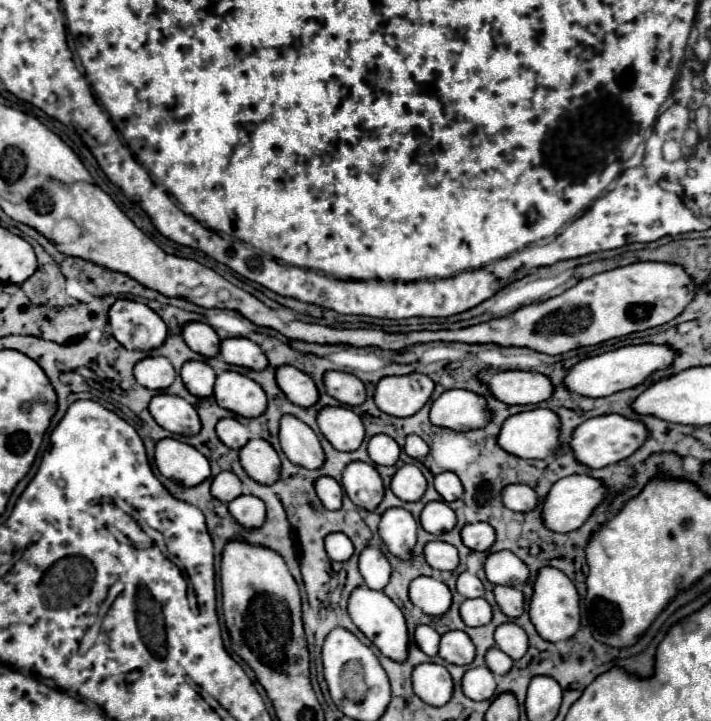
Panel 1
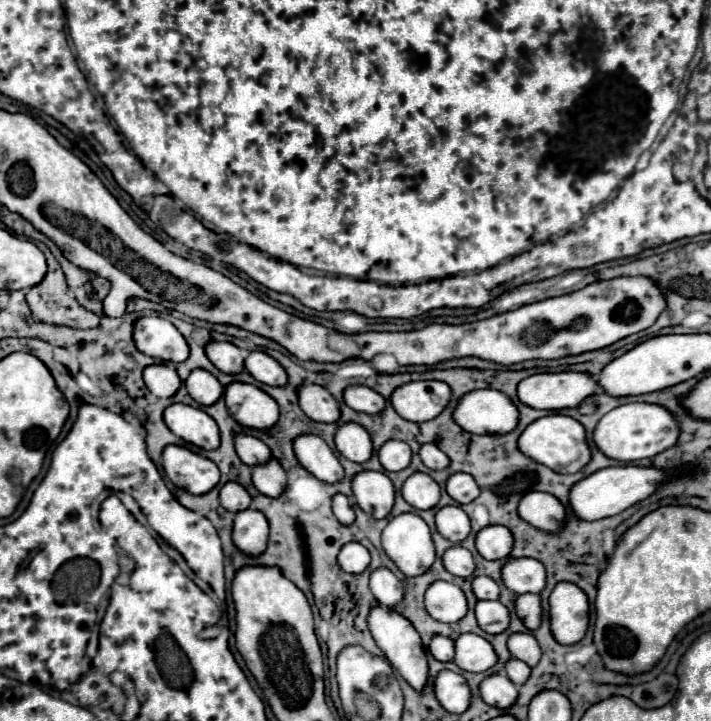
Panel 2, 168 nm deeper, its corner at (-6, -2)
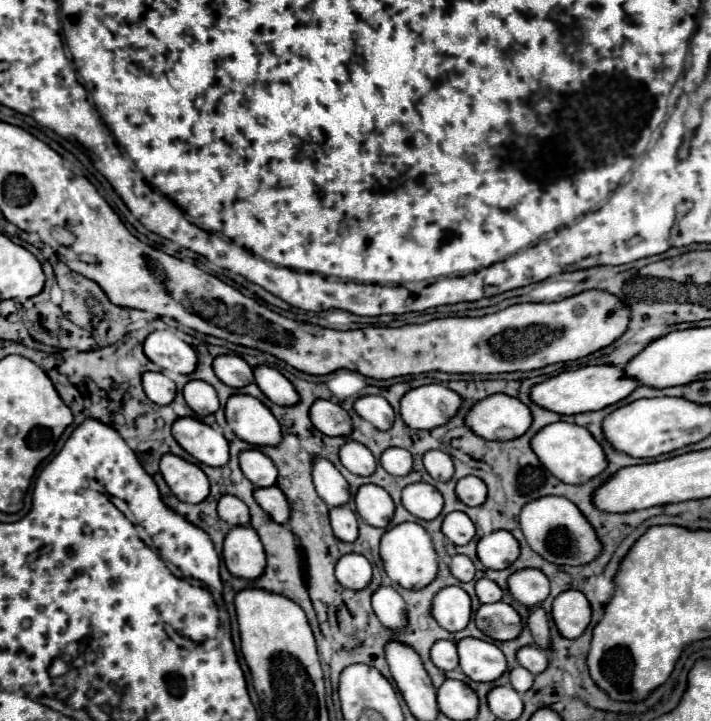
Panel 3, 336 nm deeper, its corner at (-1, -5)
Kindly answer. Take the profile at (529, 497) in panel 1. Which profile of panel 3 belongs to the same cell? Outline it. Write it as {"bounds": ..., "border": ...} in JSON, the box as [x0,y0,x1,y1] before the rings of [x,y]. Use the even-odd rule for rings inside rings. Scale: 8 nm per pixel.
{"bounds":[521,496,603,566],"border":[[[543,496],[525,504],[521,510],[521,530],[525,534],[527,544],[541,558],[557,566],[583,566],[593,562],[603,552],[603,544],[599,542],[595,528],[567,498]]]}

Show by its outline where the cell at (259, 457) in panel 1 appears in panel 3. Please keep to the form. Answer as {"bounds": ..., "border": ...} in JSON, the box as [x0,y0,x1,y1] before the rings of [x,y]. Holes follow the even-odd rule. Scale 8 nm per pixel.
{"bounds":[255,486,289,524],"border":[[[271,486],[271,488],[257,488],[255,490],[255,498],[257,498],[257,504],[277,522],[277,524],[287,524],[289,522],[289,502],[285,498],[285,494],[277,488],[277,486]]]}

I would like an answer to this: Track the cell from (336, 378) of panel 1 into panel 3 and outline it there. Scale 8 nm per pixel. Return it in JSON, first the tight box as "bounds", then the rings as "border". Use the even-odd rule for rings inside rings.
{"bounds":[355,396,395,430],"border":[[[361,396],[355,402],[355,412],[371,422],[377,430],[389,430],[395,422],[395,412],[391,404],[381,396]]]}

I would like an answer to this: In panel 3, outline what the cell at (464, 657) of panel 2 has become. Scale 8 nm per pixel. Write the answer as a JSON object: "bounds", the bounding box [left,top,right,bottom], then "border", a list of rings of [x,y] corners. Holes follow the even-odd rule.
{"bounds":[457,638,507,682],"border":[[[463,638],[457,642],[459,668],[475,682],[493,682],[507,670],[503,652],[487,640]]]}

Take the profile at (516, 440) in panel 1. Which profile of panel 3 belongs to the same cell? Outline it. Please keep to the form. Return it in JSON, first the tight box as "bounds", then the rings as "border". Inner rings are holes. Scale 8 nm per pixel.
{"bounds":[533,422,607,484],"border":[[[569,422],[545,426],[541,432],[537,432],[533,436],[533,452],[543,462],[543,466],[565,484],[585,484],[607,468],[607,456],[603,452],[603,446],[591,436],[587,428]]]}

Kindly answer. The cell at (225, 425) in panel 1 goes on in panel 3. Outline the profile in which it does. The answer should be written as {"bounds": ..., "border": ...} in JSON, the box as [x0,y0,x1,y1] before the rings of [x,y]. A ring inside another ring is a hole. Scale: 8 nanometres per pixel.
{"bounds":[239,450,277,488],"border":[[[245,450],[239,456],[243,474],[253,482],[255,488],[269,488],[277,482],[277,468],[259,450]]]}

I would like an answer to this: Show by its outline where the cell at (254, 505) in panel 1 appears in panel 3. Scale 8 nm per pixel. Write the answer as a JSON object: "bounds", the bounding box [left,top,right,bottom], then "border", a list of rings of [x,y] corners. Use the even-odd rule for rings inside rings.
{"bounds":[223,526,265,580],"border":[[[235,526],[229,530],[223,548],[223,560],[231,576],[257,580],[265,570],[265,550],[251,526]]]}

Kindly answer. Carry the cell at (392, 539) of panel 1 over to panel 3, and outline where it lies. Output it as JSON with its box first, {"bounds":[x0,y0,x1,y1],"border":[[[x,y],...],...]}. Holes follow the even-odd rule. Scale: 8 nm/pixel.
{"bounds":[381,522,439,590],"border":[[[405,522],[399,526],[393,526],[391,530],[387,530],[381,538],[381,558],[385,562],[385,572],[387,576],[403,586],[403,588],[411,588],[411,590],[421,590],[425,586],[429,586],[439,570],[439,556],[433,548],[433,542],[427,534],[427,530],[415,522]]]}

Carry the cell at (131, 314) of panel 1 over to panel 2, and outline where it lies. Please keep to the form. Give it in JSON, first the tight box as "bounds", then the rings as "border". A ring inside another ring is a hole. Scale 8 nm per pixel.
{"bounds":[134,315,188,363],"border":[[[144,315],[134,321],[134,343],[138,351],[162,361],[178,363],[188,357],[186,339],[160,315]]]}

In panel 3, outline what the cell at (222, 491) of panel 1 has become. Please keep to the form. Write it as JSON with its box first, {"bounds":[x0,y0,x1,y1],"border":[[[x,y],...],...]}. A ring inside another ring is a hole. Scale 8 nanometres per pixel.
{"bounds":[217,494,249,528],"border":[[[229,494],[221,496],[217,512],[219,512],[221,520],[225,520],[231,528],[249,524],[249,508],[237,496],[229,496]]]}

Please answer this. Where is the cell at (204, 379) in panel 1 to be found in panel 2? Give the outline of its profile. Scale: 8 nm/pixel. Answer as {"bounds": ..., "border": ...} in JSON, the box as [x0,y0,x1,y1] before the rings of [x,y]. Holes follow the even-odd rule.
{"bounds":[186,369,224,405],"border":[[[194,369],[186,379],[186,387],[190,397],[200,405],[212,405],[224,393],[224,387],[220,385],[220,381],[206,369]]]}

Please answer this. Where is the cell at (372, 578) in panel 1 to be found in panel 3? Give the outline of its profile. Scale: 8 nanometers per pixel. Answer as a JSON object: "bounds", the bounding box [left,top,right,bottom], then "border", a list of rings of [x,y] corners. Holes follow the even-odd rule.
{"bounds":[373,586,407,630],"border":[[[381,586],[373,594],[373,610],[379,618],[379,622],[389,630],[399,630],[407,626],[407,608],[403,598],[387,586]]]}

